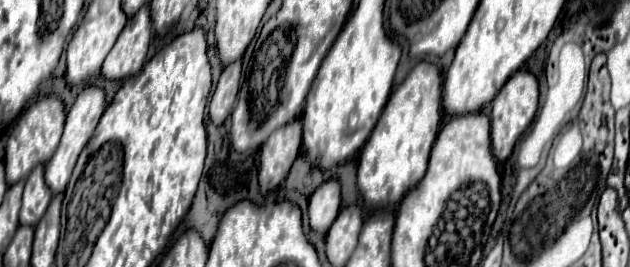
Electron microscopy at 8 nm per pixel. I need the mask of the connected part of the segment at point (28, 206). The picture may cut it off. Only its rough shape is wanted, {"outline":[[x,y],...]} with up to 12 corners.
{"outline":[[44,169],[26,177],[20,223],[34,227],[44,215],[52,191]]}

